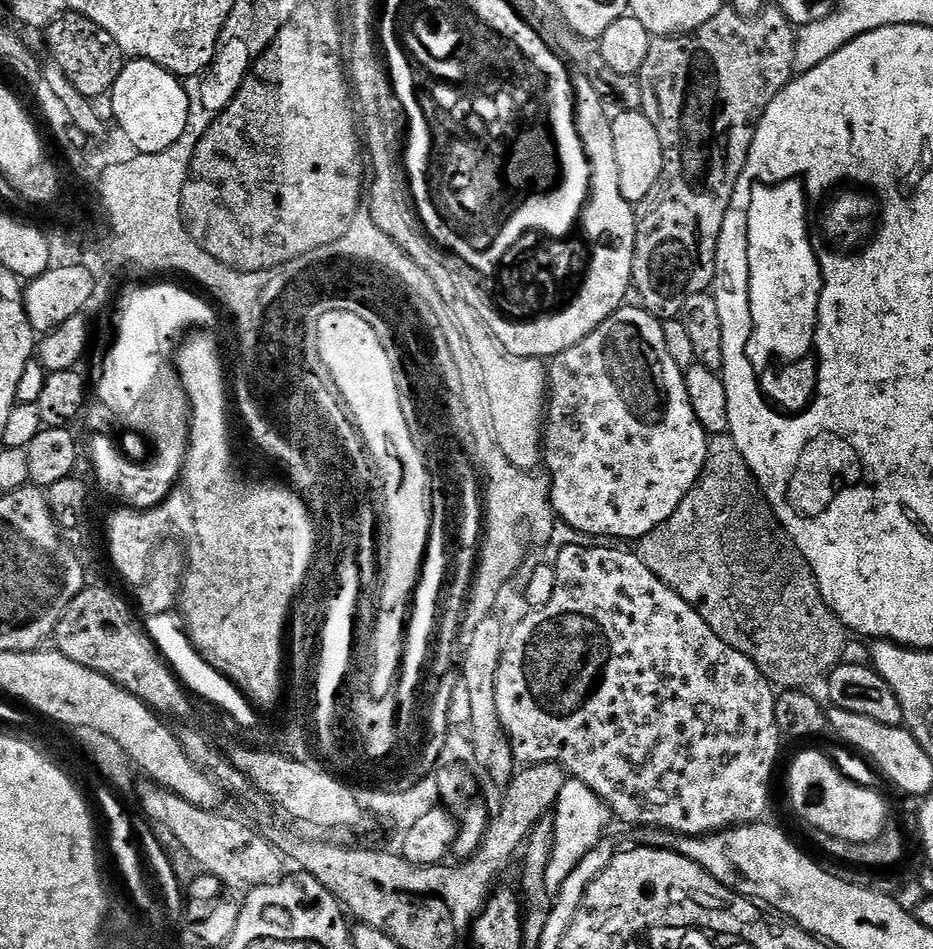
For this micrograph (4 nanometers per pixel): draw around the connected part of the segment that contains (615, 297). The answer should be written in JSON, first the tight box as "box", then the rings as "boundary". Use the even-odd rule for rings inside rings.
{"box":[482,246,634,360],"boundary":[[[612,246],[608,250],[597,253],[595,267],[591,272],[591,279],[588,280],[587,288],[584,288],[583,297],[567,315],[558,316],[553,320],[540,321],[539,324],[532,324],[528,327],[517,327],[515,325],[506,324],[504,320],[497,319],[492,311],[484,310],[482,319],[493,334],[498,338],[498,342],[502,342],[502,346],[506,346],[506,350],[510,350],[510,354],[521,356],[522,358],[534,358],[535,360],[544,360],[562,354],[566,350],[570,350],[570,346],[574,346],[578,342],[582,342],[582,338],[586,338],[596,327],[602,322],[606,322],[606,318],[610,318],[610,314],[614,314],[625,303],[624,300],[630,296],[632,283],[632,267],[634,266],[634,250],[631,246]],[[600,264],[614,264],[612,268],[600,268]]]}

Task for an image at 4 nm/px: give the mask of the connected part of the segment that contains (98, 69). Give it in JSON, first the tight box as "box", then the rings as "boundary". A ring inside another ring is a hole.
{"box":[46,12,126,98],"boundary":[[[66,12],[48,25],[46,35],[51,63],[57,64],[62,74],[74,82],[74,90],[89,98],[111,93],[114,82],[118,82],[118,74],[124,69],[126,53],[110,33],[82,14]]]}

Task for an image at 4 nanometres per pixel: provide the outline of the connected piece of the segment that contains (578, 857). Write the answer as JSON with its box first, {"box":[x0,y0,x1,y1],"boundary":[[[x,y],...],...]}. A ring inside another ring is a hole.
{"box":[545,778,614,894],"boundary":[[[571,778],[565,779],[562,790],[558,794],[554,815],[556,817],[554,848],[553,853],[550,854],[545,876],[546,890],[550,894],[555,894],[562,886],[562,882],[566,882],[566,878],[570,878],[574,866],[578,866],[578,862],[582,862],[582,858],[586,858],[586,854],[590,854],[590,850],[594,850],[601,844],[605,839],[604,831],[607,830],[608,823],[613,823],[614,820],[606,802],[602,802],[602,798],[598,798],[598,794],[594,794],[594,790],[590,790],[590,786],[586,786],[581,780]]]}

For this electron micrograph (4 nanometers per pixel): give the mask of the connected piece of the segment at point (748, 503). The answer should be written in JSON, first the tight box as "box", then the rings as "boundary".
{"box":[638,434,850,689],"boundary":[[[730,434],[714,436],[709,439],[708,457],[698,482],[688,491],[686,498],[682,498],[678,510],[674,510],[674,514],[670,514],[670,518],[666,518],[666,522],[662,522],[654,530],[650,530],[650,534],[646,534],[638,541],[638,555],[640,561],[663,584],[675,590],[703,618],[706,626],[710,626],[710,630],[714,630],[714,634],[718,634],[718,638],[722,638],[722,642],[726,642],[726,646],[738,650],[738,654],[746,654],[746,658],[750,658],[754,662],[754,666],[758,666],[758,670],[769,684],[777,689],[807,689],[809,687],[807,684],[814,683],[819,676],[820,679],[827,677],[828,673],[841,663],[844,647],[850,640],[849,633],[846,631],[844,623],[830,610],[830,606],[826,606],[826,602],[818,590],[814,570],[808,565],[804,555],[796,548],[796,543],[788,537],[788,531],[778,522],[778,518],[772,512],[772,507],[764,497],[764,491],[760,489],[760,483],[754,478],[750,466],[746,466],[746,458],[742,458],[742,450],[738,450],[738,446]]]}

